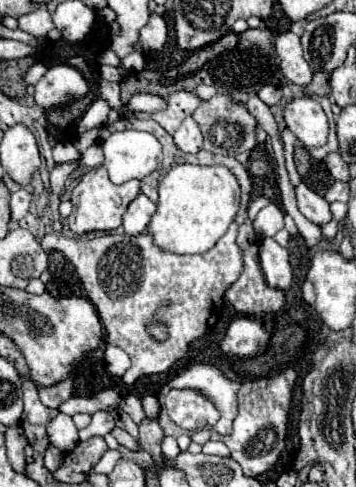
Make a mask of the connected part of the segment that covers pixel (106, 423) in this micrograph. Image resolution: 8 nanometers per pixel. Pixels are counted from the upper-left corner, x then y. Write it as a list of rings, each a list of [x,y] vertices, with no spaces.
[[[95,413],[95,419],[93,419],[93,423],[89,425],[89,427],[85,427],[85,429],[81,429],[79,431],[79,439],[81,441],[85,441],[85,439],[89,439],[89,437],[93,437],[93,435],[105,435],[105,433],[109,433],[111,429],[115,427],[115,421],[113,421],[113,415],[111,413]]]

